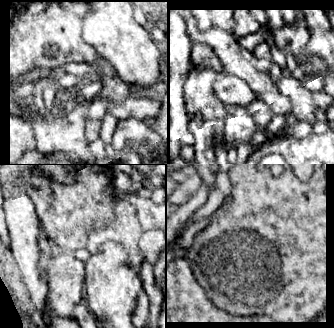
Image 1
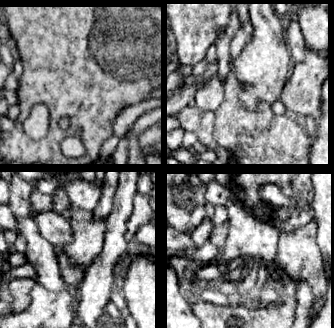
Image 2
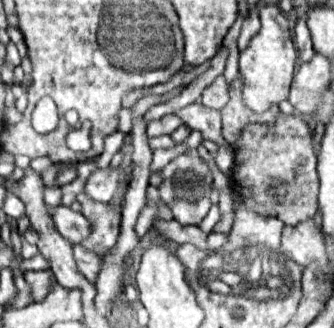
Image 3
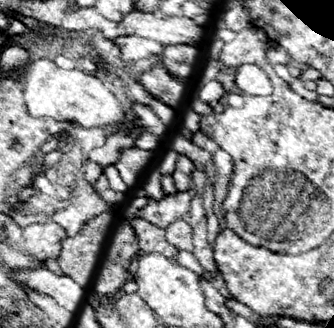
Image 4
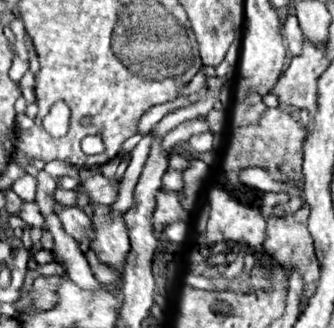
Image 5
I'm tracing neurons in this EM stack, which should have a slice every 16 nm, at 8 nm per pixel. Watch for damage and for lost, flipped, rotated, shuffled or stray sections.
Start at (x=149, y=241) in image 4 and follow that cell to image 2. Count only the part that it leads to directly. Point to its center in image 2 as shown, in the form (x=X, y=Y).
(x=230, y=120)

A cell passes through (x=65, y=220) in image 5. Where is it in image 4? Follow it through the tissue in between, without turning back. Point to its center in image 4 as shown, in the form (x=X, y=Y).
(x=183, y=62)

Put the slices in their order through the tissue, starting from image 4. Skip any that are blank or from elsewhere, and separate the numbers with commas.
4, 3, 1, 2, 5

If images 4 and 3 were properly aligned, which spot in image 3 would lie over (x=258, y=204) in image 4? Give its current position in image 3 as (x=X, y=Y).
(x=147, y=55)

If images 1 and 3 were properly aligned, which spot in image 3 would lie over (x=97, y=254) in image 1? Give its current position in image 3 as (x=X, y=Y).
(x=271, y=101)

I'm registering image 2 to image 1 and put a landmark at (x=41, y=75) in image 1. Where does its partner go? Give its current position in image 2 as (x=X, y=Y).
(x=251, y=302)

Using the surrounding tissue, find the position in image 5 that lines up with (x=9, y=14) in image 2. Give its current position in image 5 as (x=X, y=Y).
(x=24, y=11)

